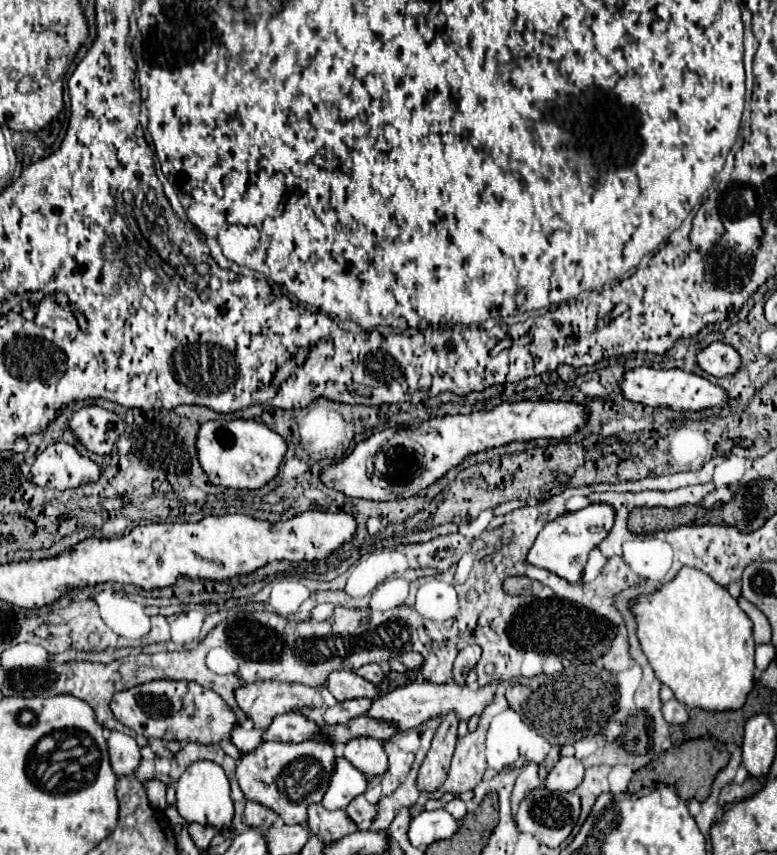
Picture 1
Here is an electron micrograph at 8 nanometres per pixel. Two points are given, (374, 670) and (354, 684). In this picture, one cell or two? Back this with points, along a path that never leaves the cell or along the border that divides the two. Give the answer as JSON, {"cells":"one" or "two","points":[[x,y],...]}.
{"cells":"two","points":[[356,672],[358,675],[360,675],[360,677],[363,677],[366,681],[370,681],[370,683],[373,683],[375,686],[379,687]]}

